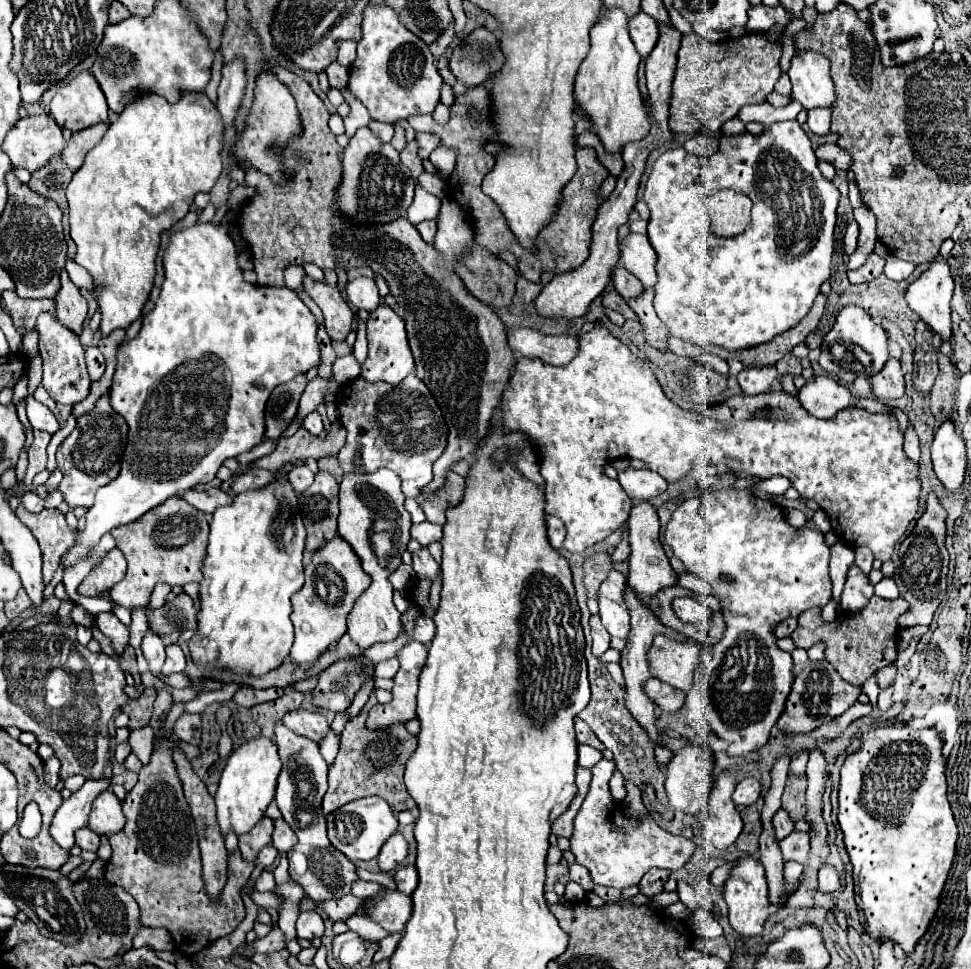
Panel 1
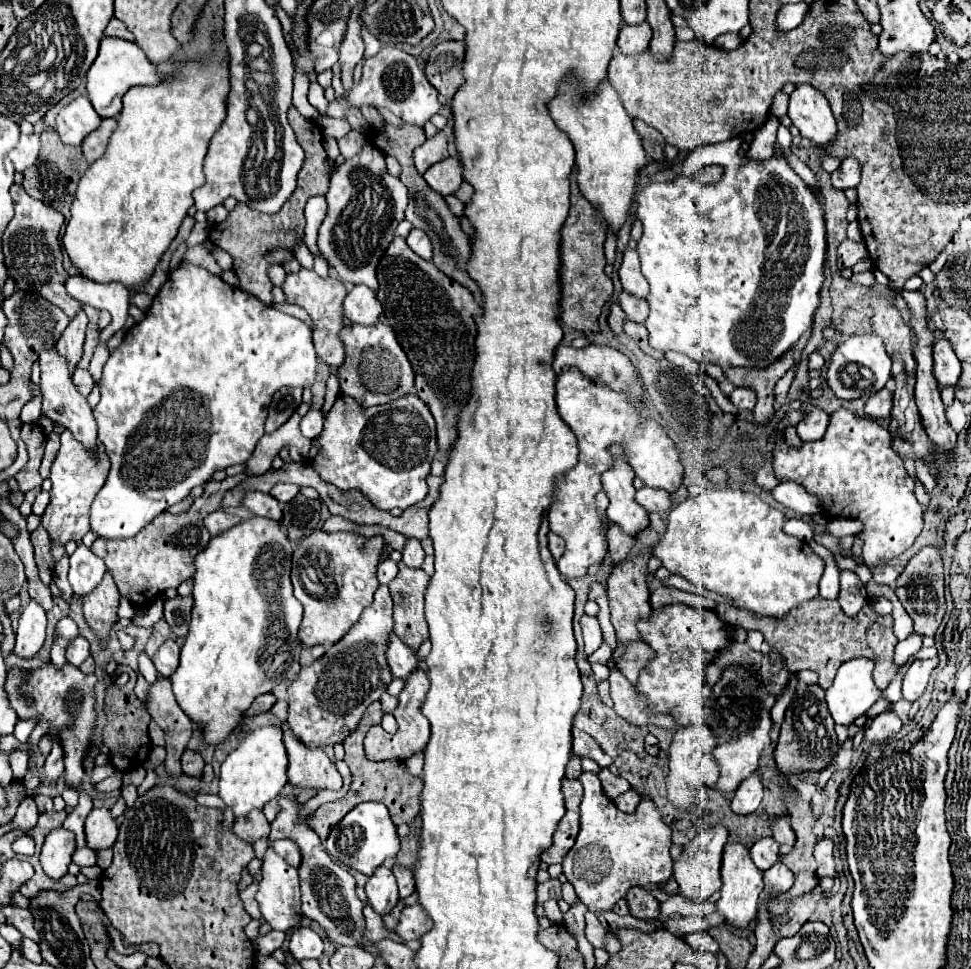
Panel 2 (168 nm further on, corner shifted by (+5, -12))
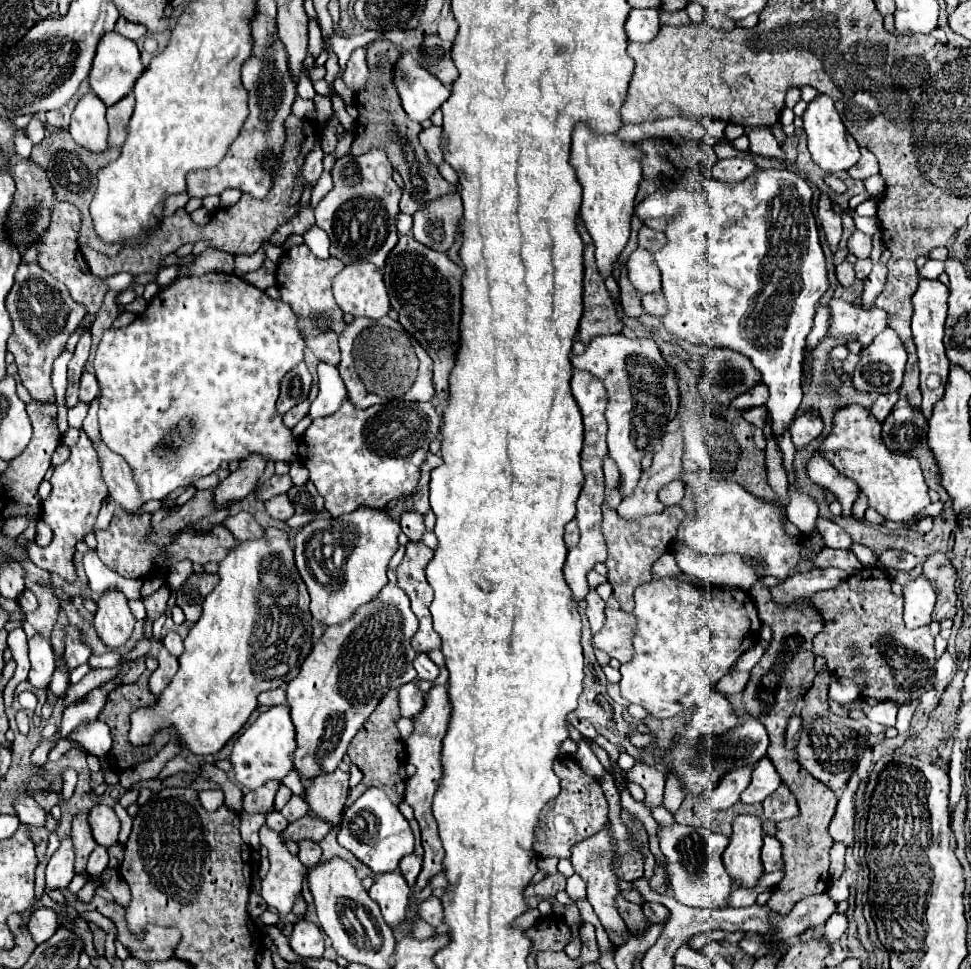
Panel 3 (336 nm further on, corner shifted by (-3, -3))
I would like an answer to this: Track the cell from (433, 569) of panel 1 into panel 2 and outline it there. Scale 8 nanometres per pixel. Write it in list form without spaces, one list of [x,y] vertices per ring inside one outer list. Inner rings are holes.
[[[408,539],[402,555],[404,555],[404,557],[402,557],[402,563],[406,563],[406,567],[410,567],[410,569],[420,569],[426,553],[424,553],[424,549],[420,547],[420,541],[418,541],[418,539]]]

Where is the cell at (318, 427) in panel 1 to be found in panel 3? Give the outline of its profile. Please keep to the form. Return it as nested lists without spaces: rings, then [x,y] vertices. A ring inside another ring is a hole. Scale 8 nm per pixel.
[[[320,362],[318,364],[318,398],[310,406],[310,416],[312,418],[322,418],[334,414],[342,400],[346,398],[346,388],[340,378],[340,372],[336,366]]]

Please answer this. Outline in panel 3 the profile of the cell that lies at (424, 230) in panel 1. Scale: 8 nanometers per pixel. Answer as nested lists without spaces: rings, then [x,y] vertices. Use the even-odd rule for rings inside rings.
[[[458,190],[436,198],[414,212],[414,238],[432,250],[446,252],[460,230],[464,208]]]

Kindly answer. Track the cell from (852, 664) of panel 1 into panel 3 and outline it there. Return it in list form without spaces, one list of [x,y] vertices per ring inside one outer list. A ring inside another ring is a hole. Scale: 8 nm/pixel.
[[[862,568],[838,588],[816,592],[810,598],[824,618],[824,630],[814,638],[814,654],[824,656],[828,670],[838,678],[864,672],[866,694],[872,694],[878,702],[902,706],[920,700],[924,692],[934,688],[934,636],[928,626],[916,630],[904,626],[904,598],[896,596],[890,590],[890,580],[876,572],[886,570]]]

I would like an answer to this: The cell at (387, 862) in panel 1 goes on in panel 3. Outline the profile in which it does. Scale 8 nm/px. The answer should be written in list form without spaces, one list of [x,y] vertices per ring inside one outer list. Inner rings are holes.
[[[388,872],[376,876],[374,886],[370,888],[370,898],[380,906],[382,918],[390,928],[398,928],[406,918],[410,888],[400,872]]]

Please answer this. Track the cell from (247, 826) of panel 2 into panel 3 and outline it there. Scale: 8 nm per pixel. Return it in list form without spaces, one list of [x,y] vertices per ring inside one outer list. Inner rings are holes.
[[[266,782],[262,788],[258,790],[252,790],[246,794],[244,798],[244,812],[248,814],[270,814],[272,808],[274,808],[274,796],[280,788],[280,782]]]

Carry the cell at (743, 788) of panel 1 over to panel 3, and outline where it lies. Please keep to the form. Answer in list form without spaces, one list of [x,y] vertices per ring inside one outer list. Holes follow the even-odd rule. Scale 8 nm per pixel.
[[[762,758],[762,762],[758,762],[758,768],[754,768],[752,782],[742,792],[742,798],[740,800],[744,804],[764,802],[764,798],[770,796],[780,784],[782,784],[782,780],[780,780],[780,774],[776,772],[774,764],[768,758]]]

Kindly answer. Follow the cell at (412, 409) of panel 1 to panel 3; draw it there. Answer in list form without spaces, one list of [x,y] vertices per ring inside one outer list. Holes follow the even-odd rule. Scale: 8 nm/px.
[[[344,400],[342,406],[326,416],[314,420],[298,442],[298,460],[308,468],[310,480],[318,488],[324,498],[326,510],[336,518],[348,512],[354,512],[360,506],[384,508],[390,500],[412,494],[420,478],[420,466],[428,452],[428,444],[438,436],[440,428],[440,412],[432,406],[432,402],[402,402],[394,400],[382,406],[370,406],[366,410],[358,410]]]

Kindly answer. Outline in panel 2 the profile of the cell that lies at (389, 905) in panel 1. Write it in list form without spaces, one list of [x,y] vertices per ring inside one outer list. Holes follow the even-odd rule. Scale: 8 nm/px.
[[[412,905],[412,907],[402,909],[400,921],[398,921],[394,933],[398,937],[402,937],[404,941],[408,941],[408,939],[418,939],[418,935],[422,935],[422,931],[426,931],[426,927],[430,927],[430,923],[426,923],[426,913],[418,905]]]

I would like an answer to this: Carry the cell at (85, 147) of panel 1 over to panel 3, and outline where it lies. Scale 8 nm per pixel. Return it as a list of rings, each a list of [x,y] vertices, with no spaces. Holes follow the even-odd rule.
[[[126,94],[120,102],[106,110],[106,120],[110,124],[110,146],[122,146],[126,140],[126,126],[134,110],[134,94]]]

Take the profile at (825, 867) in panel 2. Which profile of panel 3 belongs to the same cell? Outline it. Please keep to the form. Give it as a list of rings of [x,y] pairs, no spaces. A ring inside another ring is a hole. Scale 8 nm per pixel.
[[[852,778],[846,788],[840,792],[840,800],[836,806],[836,814],[830,822],[830,836],[836,842],[844,842],[850,846],[854,842],[854,816],[856,816],[856,800],[854,794],[858,790],[860,780]]]

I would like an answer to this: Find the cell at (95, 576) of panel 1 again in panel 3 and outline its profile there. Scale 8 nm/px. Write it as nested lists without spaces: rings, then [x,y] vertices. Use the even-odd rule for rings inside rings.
[[[116,590],[98,600],[94,614],[94,630],[108,648],[120,648],[132,636],[136,618],[132,616],[126,596]]]

